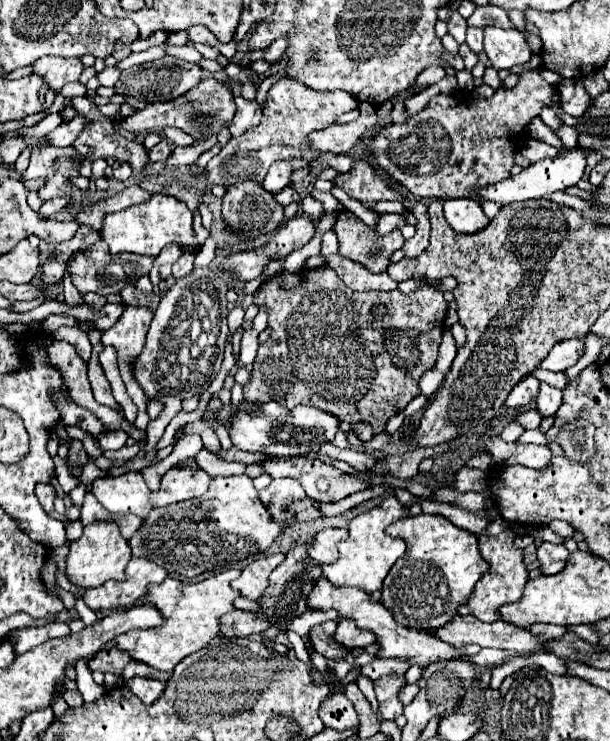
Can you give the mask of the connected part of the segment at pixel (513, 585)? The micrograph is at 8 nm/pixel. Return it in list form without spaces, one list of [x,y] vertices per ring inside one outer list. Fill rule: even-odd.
[[[482,532],[478,536],[478,540],[480,540],[482,556],[490,562],[490,570],[488,570],[488,574],[484,574],[478,580],[476,590],[474,590],[472,598],[468,600],[468,606],[470,606],[472,614],[478,620],[482,620],[482,622],[496,622],[496,620],[502,620],[502,616],[498,616],[500,606],[516,602],[516,600],[522,598],[524,586],[526,586],[528,581],[524,576],[528,576],[528,570],[526,570],[526,564],[522,560],[522,550],[518,550],[516,546],[512,546],[514,534],[502,532],[498,536],[488,536],[486,532]]]

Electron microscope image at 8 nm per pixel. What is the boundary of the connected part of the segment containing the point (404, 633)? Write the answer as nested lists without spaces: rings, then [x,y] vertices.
[[[324,576],[316,582],[314,590],[308,596],[308,606],[312,608],[336,608],[344,618],[350,618],[358,624],[358,628],[364,630],[372,630],[378,636],[378,644],[382,648],[382,652],[378,654],[380,658],[410,658],[414,664],[418,664],[420,668],[426,668],[432,662],[450,660],[450,658],[460,658],[464,652],[456,650],[454,646],[438,640],[436,636],[430,636],[430,632],[418,632],[406,626],[400,626],[394,622],[394,618],[390,616],[390,612],[380,604],[380,602],[372,602],[370,594],[358,590],[358,588],[334,588]]]

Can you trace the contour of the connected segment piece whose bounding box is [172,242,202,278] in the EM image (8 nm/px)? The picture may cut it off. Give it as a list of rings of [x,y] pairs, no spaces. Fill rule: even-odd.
[[[200,242],[196,248],[190,248],[190,250],[186,250],[186,252],[180,256],[180,260],[172,266],[172,276],[174,276],[174,278],[186,276],[186,274],[194,268],[194,258],[196,258],[200,246],[202,246],[202,242]]]

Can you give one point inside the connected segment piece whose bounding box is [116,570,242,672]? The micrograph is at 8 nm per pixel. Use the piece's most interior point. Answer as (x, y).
(192, 612)

